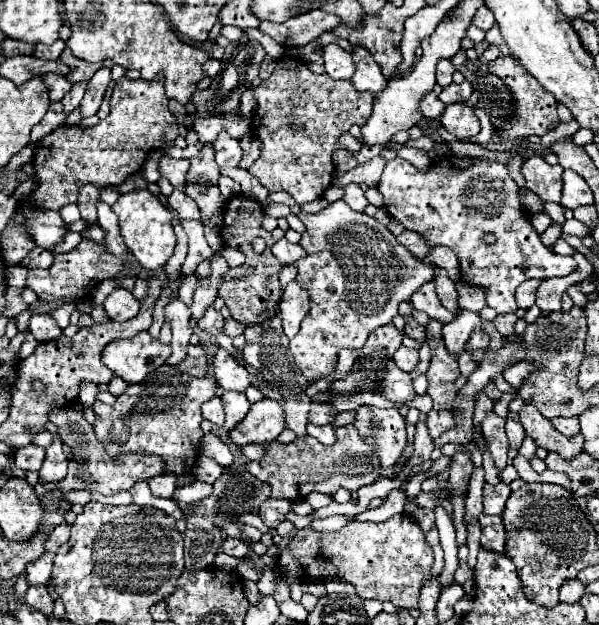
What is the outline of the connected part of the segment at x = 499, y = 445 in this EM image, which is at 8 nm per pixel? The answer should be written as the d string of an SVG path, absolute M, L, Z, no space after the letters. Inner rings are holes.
M494 409L492 411L488 411L486 413L486 417L484 417L484 421L482 421L482 435L484 435L484 439L486 439L486 443L488 443L488 449L490 449L490 455L492 455L492 459L494 459L494 465L502 471L504 467L506 467L506 463L508 463L508 457L506 457L506 451L508 451L508 439L506 439L506 433L504 433L504 423L506 423L506 419L504 417L498 417L496 413L494 413Z

